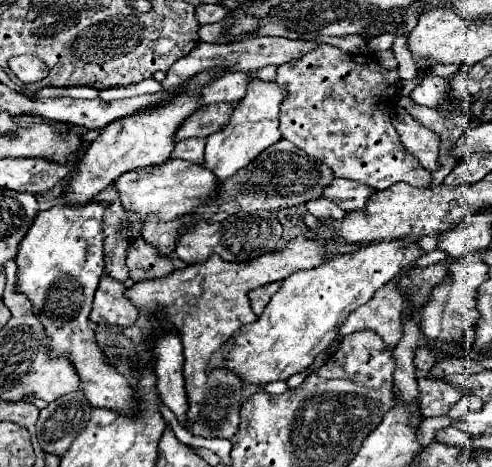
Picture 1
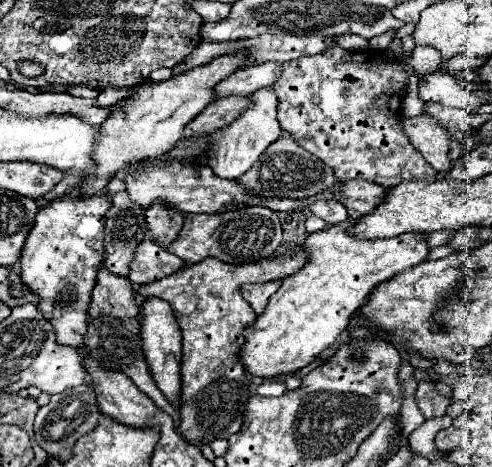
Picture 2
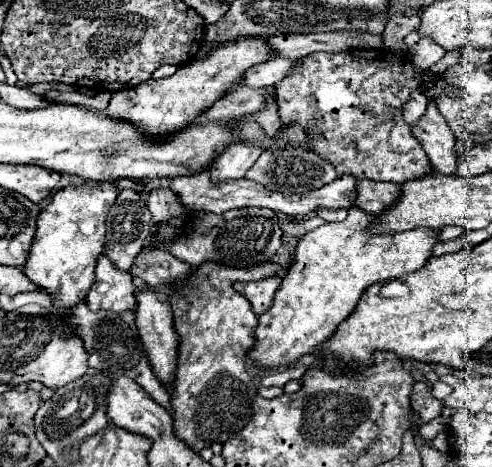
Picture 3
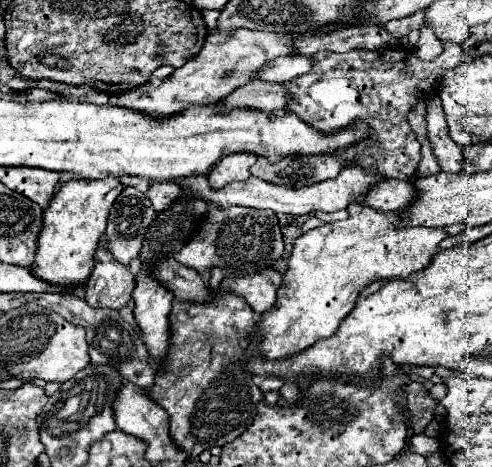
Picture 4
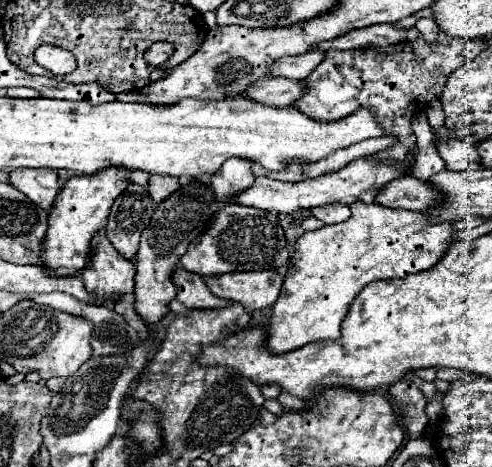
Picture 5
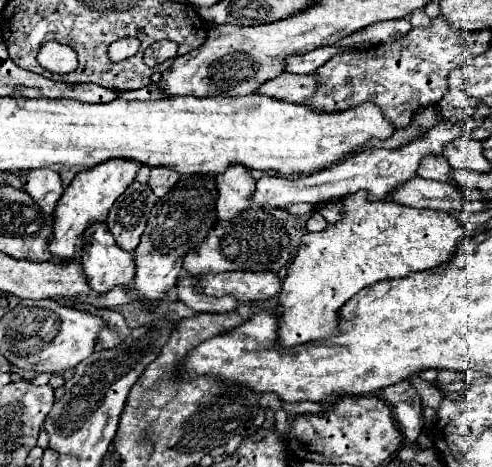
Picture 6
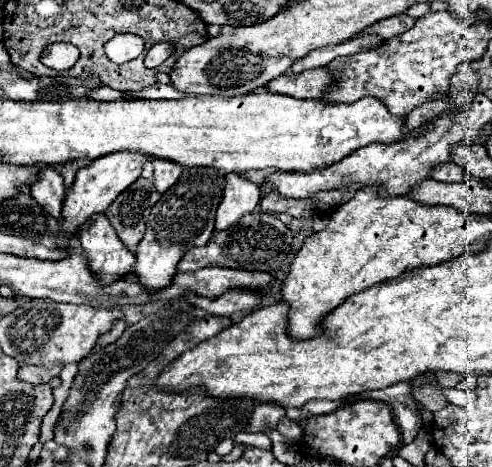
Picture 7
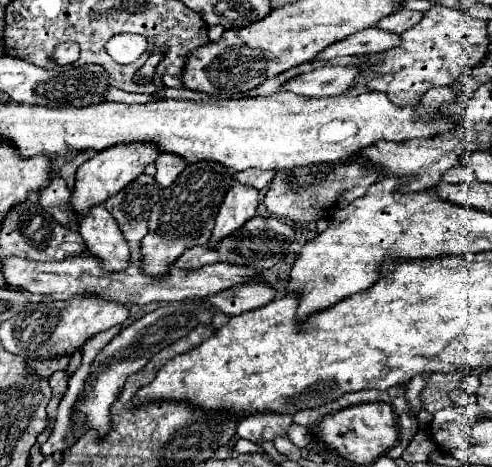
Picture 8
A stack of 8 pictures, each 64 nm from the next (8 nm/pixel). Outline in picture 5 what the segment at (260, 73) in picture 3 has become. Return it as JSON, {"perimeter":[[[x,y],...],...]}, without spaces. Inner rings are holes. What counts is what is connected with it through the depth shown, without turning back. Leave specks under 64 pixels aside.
{"perimeter":[[[306,52],[300,56],[284,56],[280,60],[276,60],[276,64],[272,64],[270,68],[270,76],[276,78],[288,78],[288,80],[304,80],[318,64],[320,60],[324,60],[324,52]]]}

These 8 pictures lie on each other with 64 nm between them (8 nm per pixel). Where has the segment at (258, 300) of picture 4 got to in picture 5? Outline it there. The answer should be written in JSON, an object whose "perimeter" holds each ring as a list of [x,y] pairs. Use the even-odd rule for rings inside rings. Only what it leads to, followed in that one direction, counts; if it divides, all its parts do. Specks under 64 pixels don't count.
{"perimeter":[[[276,270],[230,272],[206,278],[206,284],[218,298],[240,302],[252,312],[276,302],[282,288],[282,278]]]}

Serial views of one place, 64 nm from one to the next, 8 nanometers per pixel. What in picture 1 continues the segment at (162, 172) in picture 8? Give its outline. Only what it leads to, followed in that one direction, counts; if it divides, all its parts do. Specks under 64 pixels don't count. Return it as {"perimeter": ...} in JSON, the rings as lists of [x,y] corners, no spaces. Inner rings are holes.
{"perimeter":[[[148,218],[148,222],[142,228],[142,238],[152,244],[154,248],[158,248],[160,256],[168,256],[174,252],[176,246],[176,234],[178,234],[178,220],[170,220],[170,222],[158,222]]]}

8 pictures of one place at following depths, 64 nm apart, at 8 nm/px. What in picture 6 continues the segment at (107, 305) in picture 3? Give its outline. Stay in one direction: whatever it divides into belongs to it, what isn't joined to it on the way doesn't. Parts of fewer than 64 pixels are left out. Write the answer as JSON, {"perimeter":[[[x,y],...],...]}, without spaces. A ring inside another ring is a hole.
{"perimeter":[[[106,224],[88,228],[84,238],[90,244],[84,248],[80,262],[92,290],[108,292],[116,286],[128,288],[134,280],[134,256],[118,248]]]}

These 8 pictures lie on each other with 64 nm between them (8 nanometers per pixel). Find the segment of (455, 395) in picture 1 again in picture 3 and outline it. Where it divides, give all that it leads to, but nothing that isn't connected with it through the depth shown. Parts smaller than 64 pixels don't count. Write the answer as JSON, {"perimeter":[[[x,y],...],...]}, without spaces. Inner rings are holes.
{"perimeter":[[[416,382],[412,396],[410,396],[410,404],[412,408],[420,414],[420,424],[434,420],[436,416],[440,416],[444,402],[432,396],[432,388],[426,382]]]}

